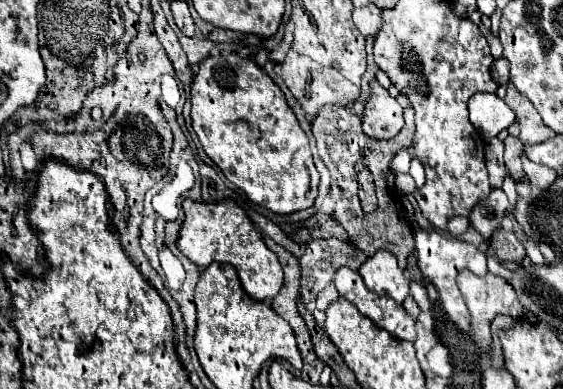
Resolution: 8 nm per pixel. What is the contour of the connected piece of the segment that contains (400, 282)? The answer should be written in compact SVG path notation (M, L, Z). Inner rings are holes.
M380 249L366 259L366 263L360 267L360 275L370 291L382 297L392 297L396 303L402 303L408 295L410 281L398 267L396 257L386 249Z

